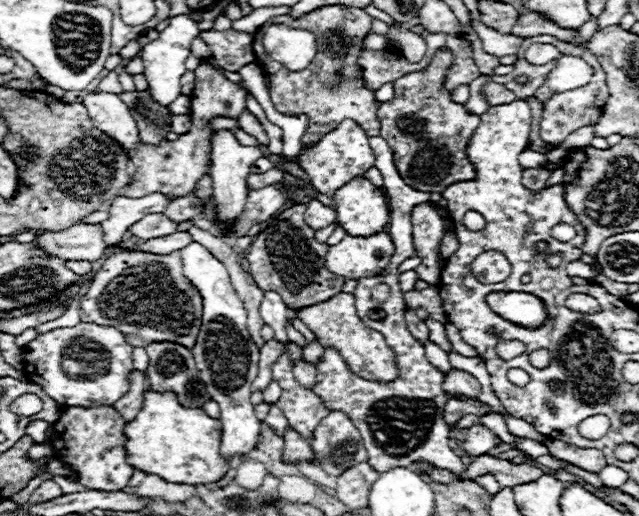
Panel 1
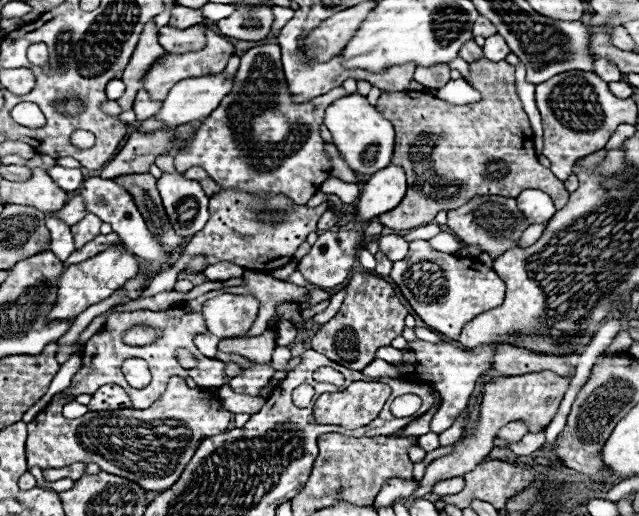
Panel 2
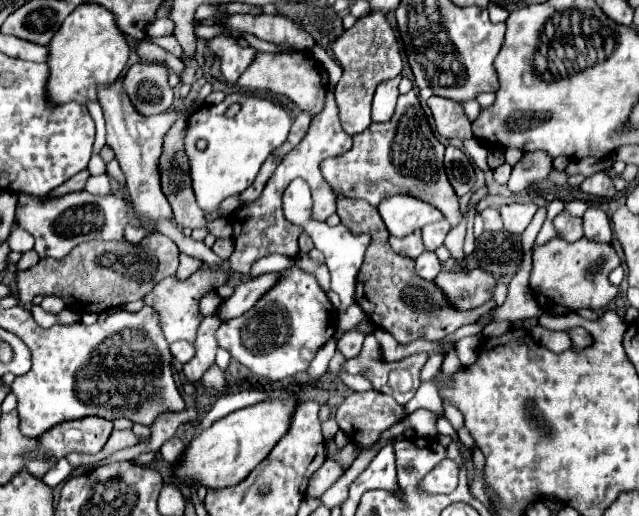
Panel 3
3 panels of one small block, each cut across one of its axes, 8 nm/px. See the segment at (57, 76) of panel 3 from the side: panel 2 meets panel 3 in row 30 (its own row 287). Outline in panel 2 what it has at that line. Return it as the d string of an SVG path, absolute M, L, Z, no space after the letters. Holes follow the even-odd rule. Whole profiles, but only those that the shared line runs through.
M106 248L94 258L64 268L58 280L58 298L52 312L48 314L48 320L74 320L86 308L112 296L118 288L122 288L122 284L126 284L132 276L136 276L138 270L140 270L138 262L126 248Z

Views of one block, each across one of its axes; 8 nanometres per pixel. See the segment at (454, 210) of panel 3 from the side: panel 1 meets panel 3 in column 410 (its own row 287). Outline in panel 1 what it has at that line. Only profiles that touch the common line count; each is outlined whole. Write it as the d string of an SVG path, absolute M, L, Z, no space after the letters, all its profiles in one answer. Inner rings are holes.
M138 250L122 252L104 260L88 294L80 300L80 320L114 326L124 332L132 346L144 348L156 340L172 340L192 348L202 326L202 296L196 286L184 278L180 252L166 256Z

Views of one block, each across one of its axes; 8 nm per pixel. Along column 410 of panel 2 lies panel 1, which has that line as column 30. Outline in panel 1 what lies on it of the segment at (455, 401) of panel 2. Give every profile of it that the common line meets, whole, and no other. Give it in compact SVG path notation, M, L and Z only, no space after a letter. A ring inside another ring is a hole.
M80 322L70 328L56 328L36 336L26 346L24 372L28 380L40 384L60 406L114 406L128 392L126 374L132 370L132 346L124 334L112 326ZM72 356L72 376L62 370L60 360Z

